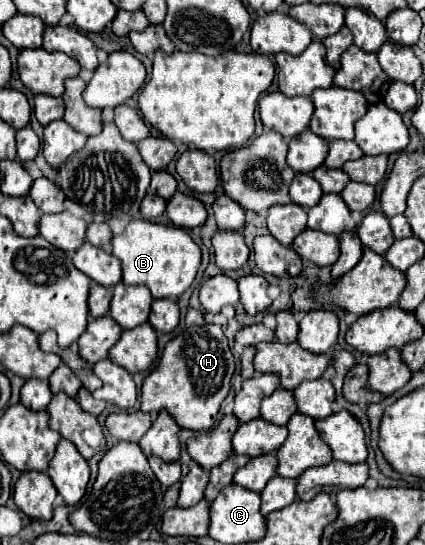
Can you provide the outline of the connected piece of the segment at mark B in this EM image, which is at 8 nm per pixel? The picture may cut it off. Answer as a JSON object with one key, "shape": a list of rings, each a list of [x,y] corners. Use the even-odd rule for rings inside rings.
{"shape":[[[133,219],[123,235],[113,237],[111,245],[113,255],[123,263],[123,283],[149,287],[153,299],[179,299],[193,283],[201,265],[201,249],[181,227]]]}

